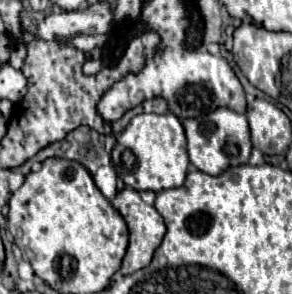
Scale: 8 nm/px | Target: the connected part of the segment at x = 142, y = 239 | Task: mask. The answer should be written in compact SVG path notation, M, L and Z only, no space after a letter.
M126 186L122 192L116 194L116 198L112 200L112 206L124 216L128 228L130 228L130 244L128 244L128 250L126 250L126 256L122 260L122 268L120 268L120 274L134 274L142 268L146 268L152 260L152 254L154 250L160 246L164 234L166 234L166 224L164 224L164 218L158 214L158 210L154 206L148 206L146 202L142 202L140 194Z

